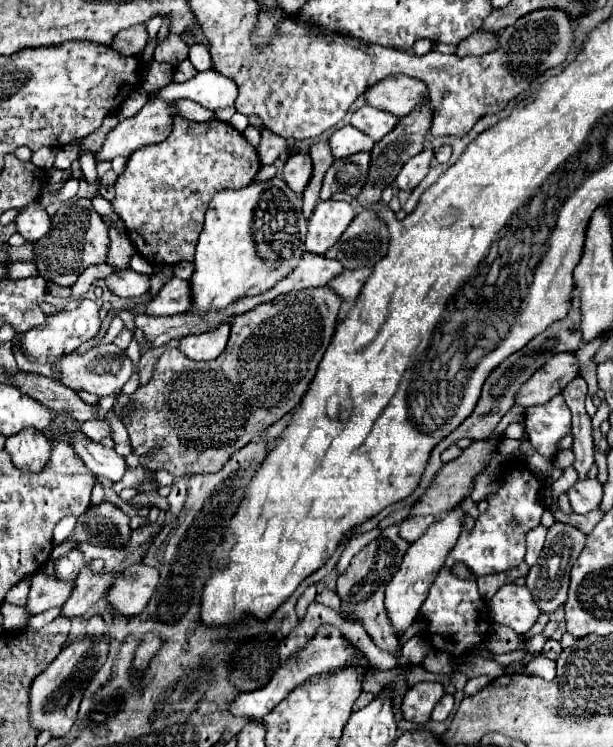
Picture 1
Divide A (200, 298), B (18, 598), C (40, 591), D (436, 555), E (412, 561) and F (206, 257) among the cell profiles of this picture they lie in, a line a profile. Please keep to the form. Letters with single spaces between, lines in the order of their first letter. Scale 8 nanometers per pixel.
A F
B
C
D E

